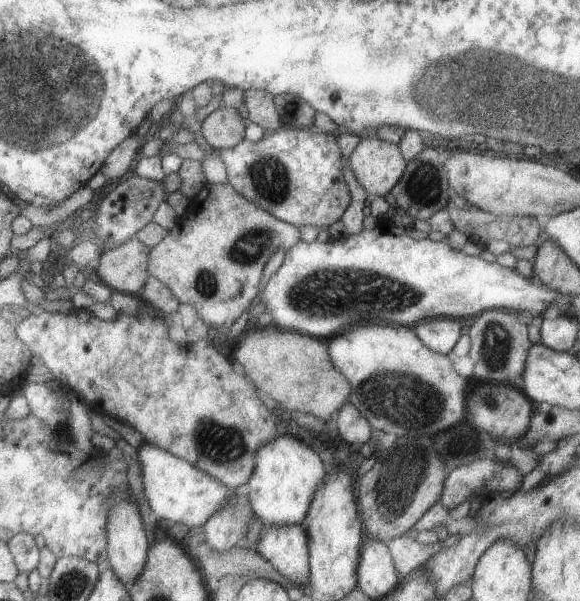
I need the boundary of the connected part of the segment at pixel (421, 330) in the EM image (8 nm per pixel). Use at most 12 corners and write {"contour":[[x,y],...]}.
{"contour":[[431,318],[412,327],[419,341],[446,356],[461,337],[459,320]]}

